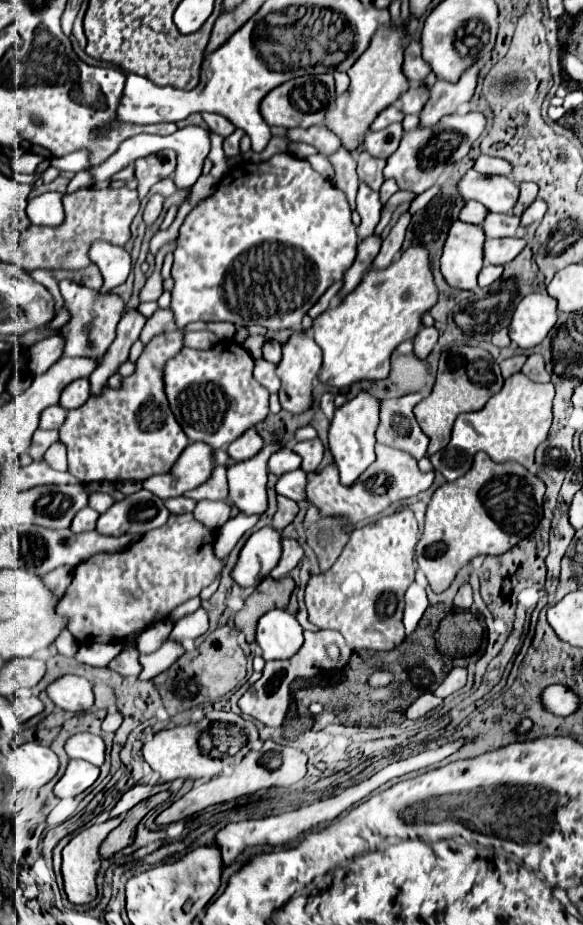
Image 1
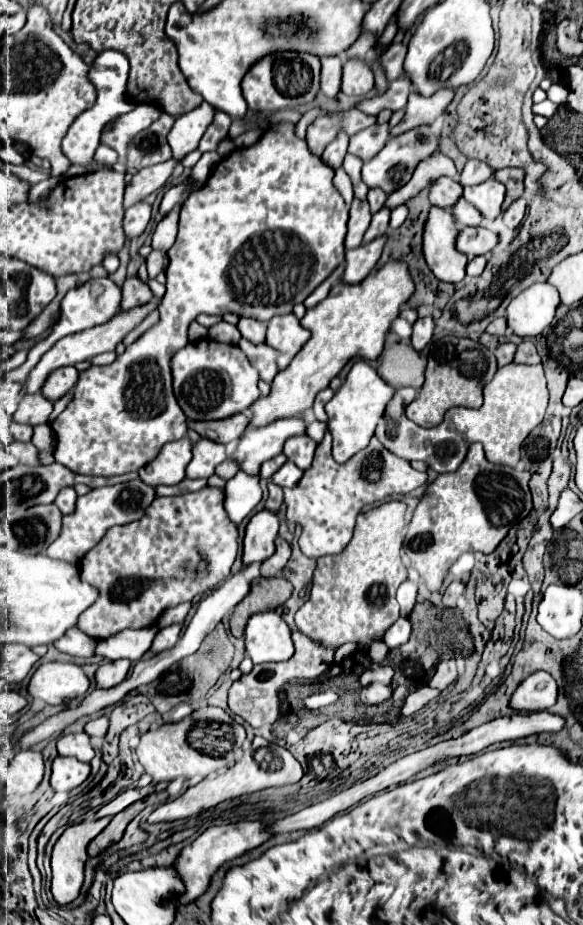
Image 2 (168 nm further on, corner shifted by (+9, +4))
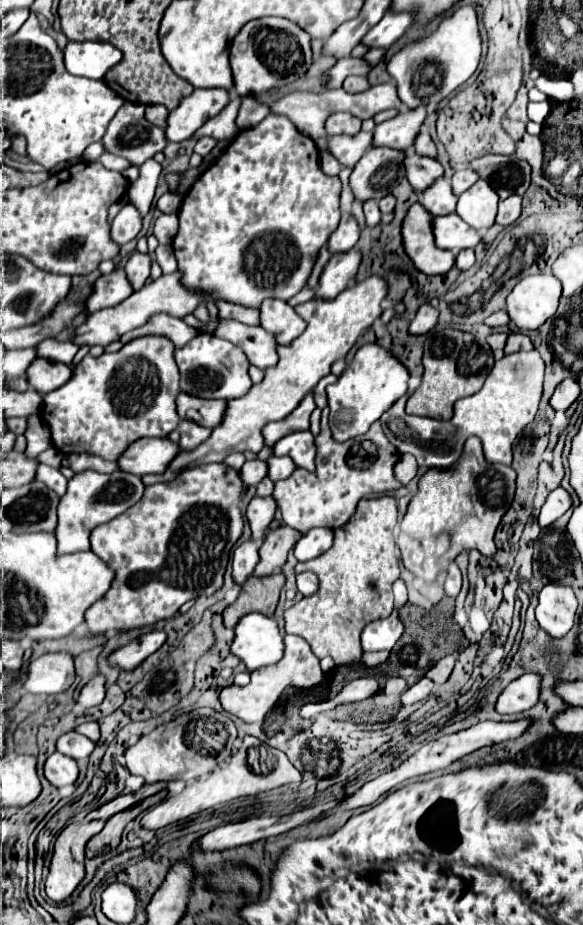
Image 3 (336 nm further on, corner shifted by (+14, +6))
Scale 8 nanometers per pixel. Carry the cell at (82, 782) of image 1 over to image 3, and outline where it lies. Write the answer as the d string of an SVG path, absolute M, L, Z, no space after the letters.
M52 753L44 763L44 777L54 787L66 787L74 785L78 779L78 767L72 757L66 757L62 753Z

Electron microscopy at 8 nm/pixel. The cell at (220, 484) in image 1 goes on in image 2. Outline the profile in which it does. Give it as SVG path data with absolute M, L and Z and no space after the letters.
M201 439L193 445L193 459L187 465L187 479L209 479L215 467L227 459L227 449L221 443Z

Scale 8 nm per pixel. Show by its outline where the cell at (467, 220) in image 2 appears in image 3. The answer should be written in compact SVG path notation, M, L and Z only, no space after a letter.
M440 177L430 187L426 187L426 191L418 193L418 201L432 215L448 215L456 211L458 197L452 193L450 181L446 177Z

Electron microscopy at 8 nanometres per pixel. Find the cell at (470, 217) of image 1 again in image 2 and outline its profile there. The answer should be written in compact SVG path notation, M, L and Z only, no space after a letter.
M441 177L429 187L429 199L435 207L451 209L451 205L455 205L459 197L463 197L463 187L449 177Z

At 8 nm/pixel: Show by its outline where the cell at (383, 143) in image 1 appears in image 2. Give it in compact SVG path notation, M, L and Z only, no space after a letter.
M381 123L381 125L371 125L355 135L351 135L351 143L349 143L349 153L361 157L363 161L373 159L383 145L389 139L389 123Z

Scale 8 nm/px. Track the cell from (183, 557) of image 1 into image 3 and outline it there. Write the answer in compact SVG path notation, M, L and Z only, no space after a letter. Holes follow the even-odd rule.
M204 463L192 469L184 469L170 483L148 485L142 499L126 509L118 519L98 525L92 535L92 551L102 561L112 565L116 579L102 599L98 599L86 611L86 625L92 633L112 633L118 629L144 629L158 621L174 617L174 613L190 599L200 595L212 595L222 587L222 577L228 565L228 555L234 543L242 535L242 479L236 469L224 463ZM160 495L160 501L154 497Z

